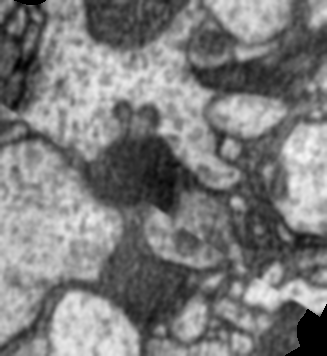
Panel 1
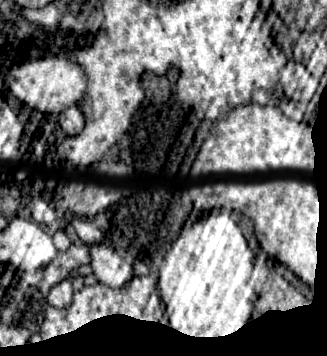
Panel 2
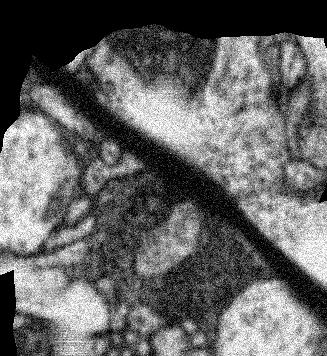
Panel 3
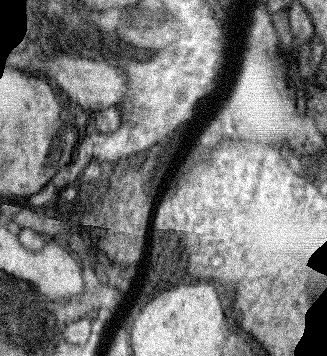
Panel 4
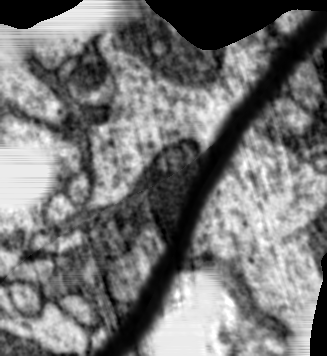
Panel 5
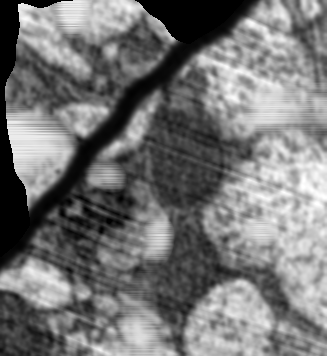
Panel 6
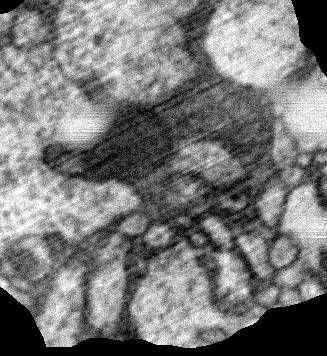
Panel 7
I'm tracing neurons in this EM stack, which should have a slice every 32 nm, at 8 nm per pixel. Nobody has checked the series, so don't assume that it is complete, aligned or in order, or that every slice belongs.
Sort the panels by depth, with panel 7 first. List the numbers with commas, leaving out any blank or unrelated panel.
7, 5, 3, 6, 4, 2, 1

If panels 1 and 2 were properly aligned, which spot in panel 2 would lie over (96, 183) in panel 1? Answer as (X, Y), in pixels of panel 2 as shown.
(187, 158)

